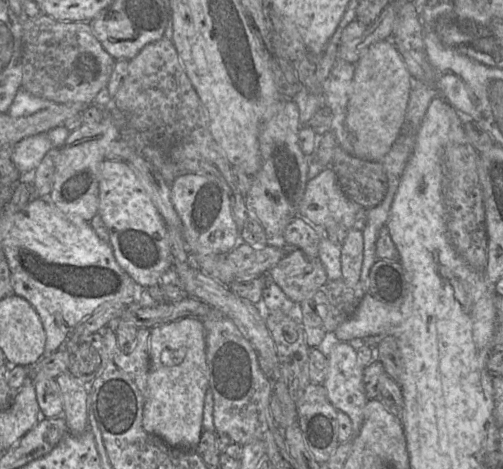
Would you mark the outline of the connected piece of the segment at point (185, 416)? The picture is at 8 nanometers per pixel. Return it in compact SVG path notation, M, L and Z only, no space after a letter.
M186 316L150 330L147 399L142 427L169 446L196 451L200 442L205 394L209 388L202 319Z

